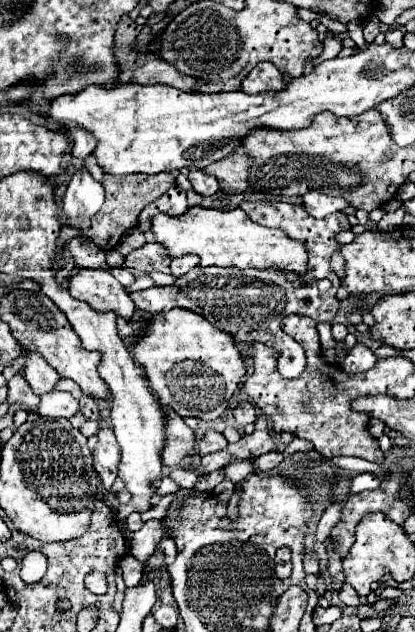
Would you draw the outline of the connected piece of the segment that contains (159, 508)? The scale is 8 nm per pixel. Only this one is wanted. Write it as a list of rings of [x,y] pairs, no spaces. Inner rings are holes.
[[[166,495],[162,497],[158,503],[154,503],[154,507],[150,509],[150,513],[142,513],[142,521],[148,521],[148,519],[164,519],[166,517],[166,511],[168,511],[168,505],[170,501],[174,499],[174,495]]]

